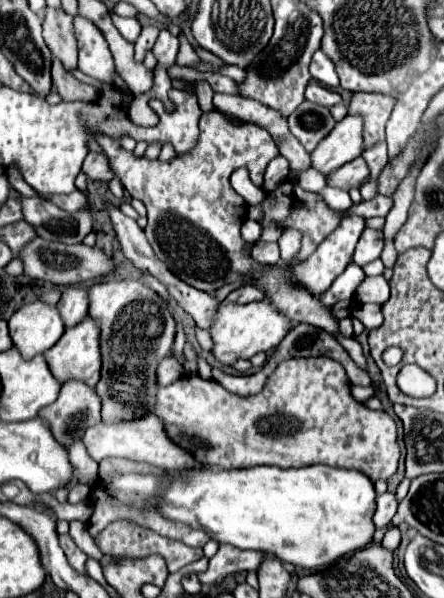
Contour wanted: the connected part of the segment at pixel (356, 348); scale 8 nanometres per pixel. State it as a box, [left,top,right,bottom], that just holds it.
[334,334,365,369]

